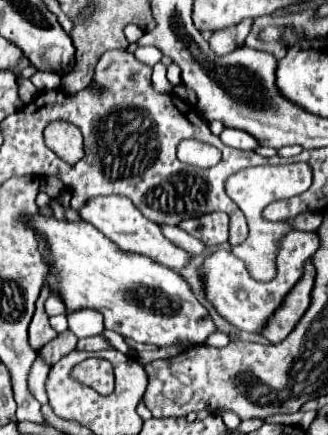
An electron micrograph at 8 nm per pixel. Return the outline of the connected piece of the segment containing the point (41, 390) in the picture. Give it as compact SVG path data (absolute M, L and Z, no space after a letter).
M37 352L37 358L31 366L31 376L29 376L29 388L31 388L31 394L39 400L39 402L45 402L47 400L47 394L45 394L45 378L47 378L47 372L49 372L49 366L45 366L45 360L41 358L41 354Z

